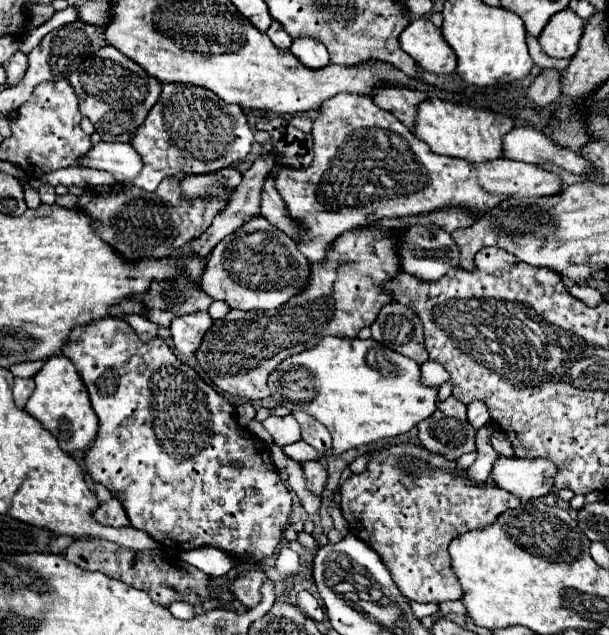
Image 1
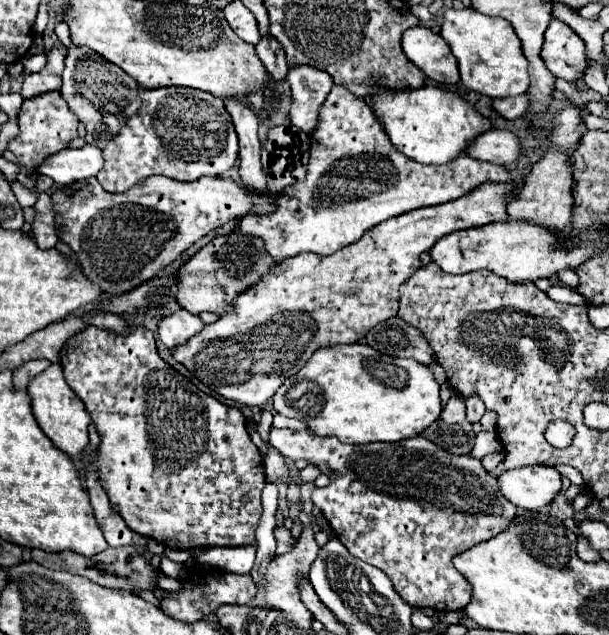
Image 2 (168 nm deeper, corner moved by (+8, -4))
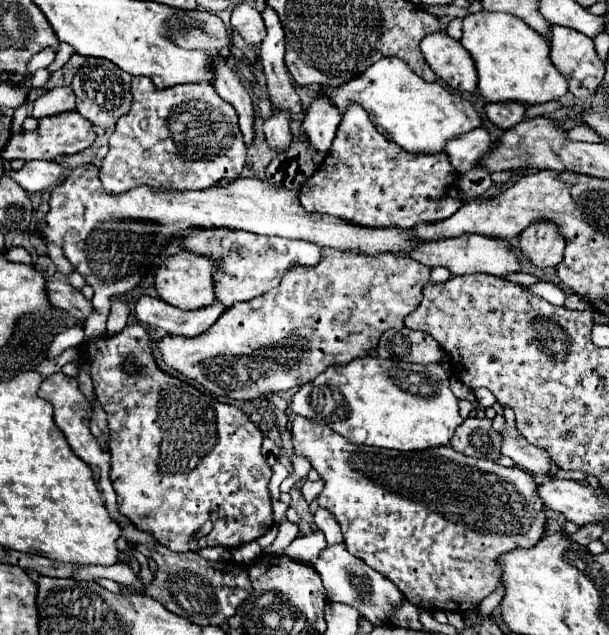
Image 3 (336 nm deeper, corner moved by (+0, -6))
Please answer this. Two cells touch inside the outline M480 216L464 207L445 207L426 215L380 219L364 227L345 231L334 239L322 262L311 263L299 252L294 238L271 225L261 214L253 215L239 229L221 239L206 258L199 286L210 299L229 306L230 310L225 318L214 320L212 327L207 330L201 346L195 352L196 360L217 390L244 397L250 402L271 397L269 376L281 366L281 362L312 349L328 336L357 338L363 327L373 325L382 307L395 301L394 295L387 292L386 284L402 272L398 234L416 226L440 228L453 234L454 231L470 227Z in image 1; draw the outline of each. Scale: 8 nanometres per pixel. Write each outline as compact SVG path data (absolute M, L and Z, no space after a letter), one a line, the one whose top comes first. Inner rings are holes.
M445 207L431 211L426 215L408 217L391 217L366 224L364 227L345 231L334 239L326 251L325 259L320 263L309 262L310 277L306 287L289 299L287 303L270 310L229 310L221 320L214 320L212 327L201 340L195 352L196 360L213 382L213 386L222 392L244 397L250 402L261 401L271 397L269 376L281 366L281 362L293 355L301 354L320 343L321 339L334 336L338 338L357 338L363 327L373 325L382 307L394 302L395 297L386 290L386 284L402 272L401 256L398 255L398 234L409 228L421 226L427 229L440 228L453 234L463 228L470 227L480 218L480 214L464 207Z
M261 214L253 215L249 221L245 222L244 225L241 225L239 229L233 231L233 233L227 235L224 239L221 239L215 248L211 251L206 258L206 263L204 270L202 270L202 275L200 278L199 286L205 292L205 294L209 295L210 299L217 302L218 304L223 304L230 307L230 310L243 310L243 311L254 311L254 310L270 310L282 305L282 303L287 303L289 299L292 299L295 295L300 293L302 289L306 287L310 277L310 268L309 268L309 260L307 260L302 253L299 252L297 246L295 244L294 238L289 237L274 227L267 221Z

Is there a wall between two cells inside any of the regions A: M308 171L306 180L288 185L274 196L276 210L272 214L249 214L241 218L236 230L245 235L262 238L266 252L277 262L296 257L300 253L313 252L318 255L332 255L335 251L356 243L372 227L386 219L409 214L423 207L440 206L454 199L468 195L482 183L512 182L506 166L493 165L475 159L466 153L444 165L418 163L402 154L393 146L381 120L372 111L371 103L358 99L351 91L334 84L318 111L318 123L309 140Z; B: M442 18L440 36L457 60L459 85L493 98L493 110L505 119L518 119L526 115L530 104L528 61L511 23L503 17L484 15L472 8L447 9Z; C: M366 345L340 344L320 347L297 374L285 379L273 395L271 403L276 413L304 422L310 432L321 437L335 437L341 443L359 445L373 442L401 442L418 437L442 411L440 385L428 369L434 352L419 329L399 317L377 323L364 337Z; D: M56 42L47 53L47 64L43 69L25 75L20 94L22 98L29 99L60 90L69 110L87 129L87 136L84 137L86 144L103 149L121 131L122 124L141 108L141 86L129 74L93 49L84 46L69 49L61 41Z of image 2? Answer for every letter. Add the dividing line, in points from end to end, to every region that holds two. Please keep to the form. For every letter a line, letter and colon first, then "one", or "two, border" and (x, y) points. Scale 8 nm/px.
A: one
B: two, border (527, 93), (510, 96), (493, 98)
C: two, border (366, 344), (392, 356), (414, 358), (427, 366)
D: two, border (69, 49), (64, 58), (60, 89)

